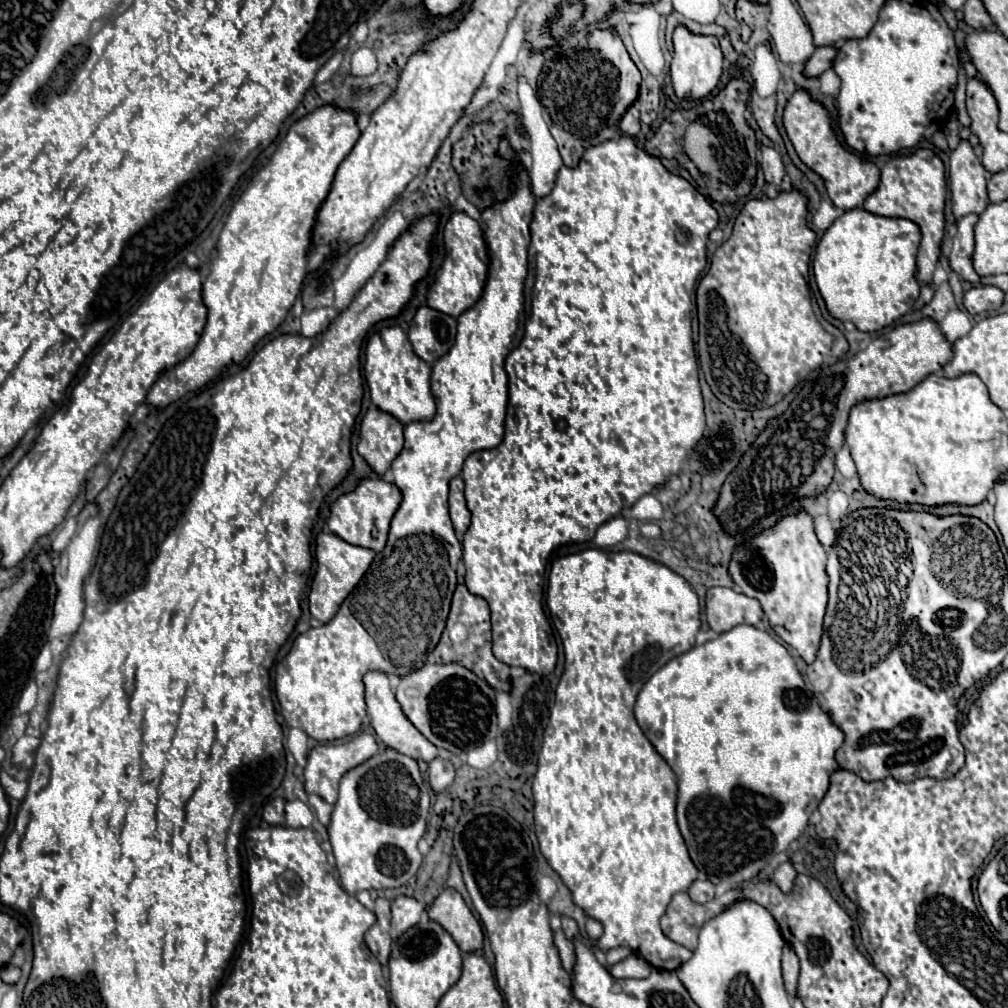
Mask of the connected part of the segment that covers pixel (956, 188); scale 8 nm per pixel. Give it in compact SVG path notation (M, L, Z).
M960 141L960 145L952 151L948 175L954 217L960 219L968 213L980 215L988 205L986 169L974 155L968 141Z

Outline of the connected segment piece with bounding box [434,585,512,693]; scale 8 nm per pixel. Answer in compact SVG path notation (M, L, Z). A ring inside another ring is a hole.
M458 585L454 591L450 615L446 621L446 629L442 633L440 643L434 649L434 659L436 663L460 663L466 669L472 669L478 677L482 677L492 689L510 693L512 683L510 683L510 667L502 661L498 661L492 655L492 637L490 637L490 607L488 603L472 595L466 585Z

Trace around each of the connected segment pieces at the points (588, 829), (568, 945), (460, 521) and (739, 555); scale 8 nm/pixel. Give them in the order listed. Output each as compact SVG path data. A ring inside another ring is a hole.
M586 549L586 551L580 551L576 555L560 557L552 563L548 591L546 591L546 605L548 605L550 617L552 617L552 621L554 621L560 637L562 637L562 645L564 645L564 653L566 653L566 665L564 665L564 673L560 677L560 683L556 687L556 707L554 707L554 711L550 715L550 723L544 731L544 743L542 743L542 749L538 755L538 771L536 771L534 783L532 783L534 823L536 823L534 831L536 831L536 837L540 843L540 851L546 857L548 865L560 875L564 885L572 891L574 903L588 917L602 923L604 935L596 941L596 947L600 947L604 953L614 949L614 947L630 947L636 955L644 957L656 969L674 971L684 961L688 961L692 957L692 951L688 951L682 945L676 945L674 941L670 941L662 933L660 917L664 915L672 895L686 891L696 881L698 869L690 861L688 849L686 849L684 839L680 835L680 829L676 825L676 813L674 813L676 793L678 793L676 775L670 769L670 765L656 753L656 749L650 745L650 741L644 737L642 729L638 727L638 723L634 719L634 703L636 703L636 697L638 697L642 685L660 667L664 667L670 659L674 659L674 657L678 657L678 655L682 655L694 647L694 637L700 629L698 595L694 593L694 589L688 585L688 581L684 577L676 575L674 571L670 571L668 567L664 567L660 563L644 559L638 553L630 553L630 551L612 553L612 551L602 551L602 549Z
M558 929L558 931L554 931L554 945L556 945L558 953L560 953L560 961L562 961L564 969L568 973L572 973L572 965L574 965L574 943L564 937L562 929Z
M454 477L450 481L448 503L450 503L450 517L452 517L452 523L454 523L456 535L462 541L462 535L470 525L470 511L468 511L466 499L464 499L464 481L462 481L462 477Z
M800 513L796 517L784 517L776 527L764 531L762 535L754 537L746 545L738 547L732 555L730 561L730 575L734 583L742 589L744 595L758 599L766 617L770 619L772 629L780 633L780 637L792 645L798 655L806 661L812 663L820 645L820 635L822 635L822 619L826 613L826 603L828 603L828 575L826 575L826 549L818 543L816 533L814 533L814 523L812 517L806 513Z

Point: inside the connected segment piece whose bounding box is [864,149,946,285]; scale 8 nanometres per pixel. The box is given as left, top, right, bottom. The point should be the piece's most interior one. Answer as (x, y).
(913, 187)

